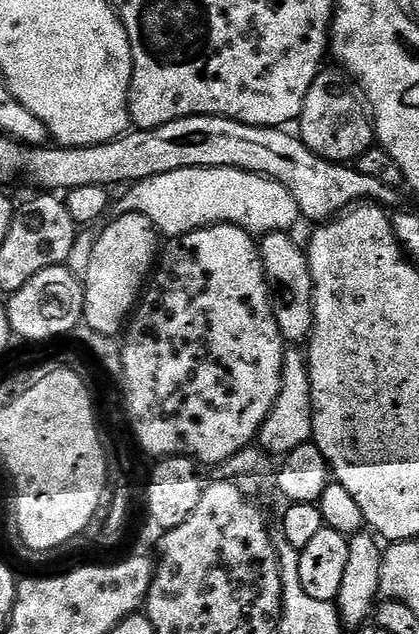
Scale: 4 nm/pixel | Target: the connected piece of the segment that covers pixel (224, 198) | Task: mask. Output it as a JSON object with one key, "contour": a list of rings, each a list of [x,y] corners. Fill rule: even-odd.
{"contour":[[[185,168],[177,172],[165,172],[161,176],[146,178],[134,183],[128,194],[116,197],[109,210],[112,215],[140,214],[148,218],[160,235],[174,240],[183,235],[200,230],[202,226],[218,226],[220,222],[229,222],[243,230],[251,231],[252,235],[262,236],[272,234],[274,230],[284,232],[294,231],[295,221],[300,221],[301,215],[293,196],[279,182],[271,178],[262,178],[259,174],[250,174],[244,170],[233,168]]]}

